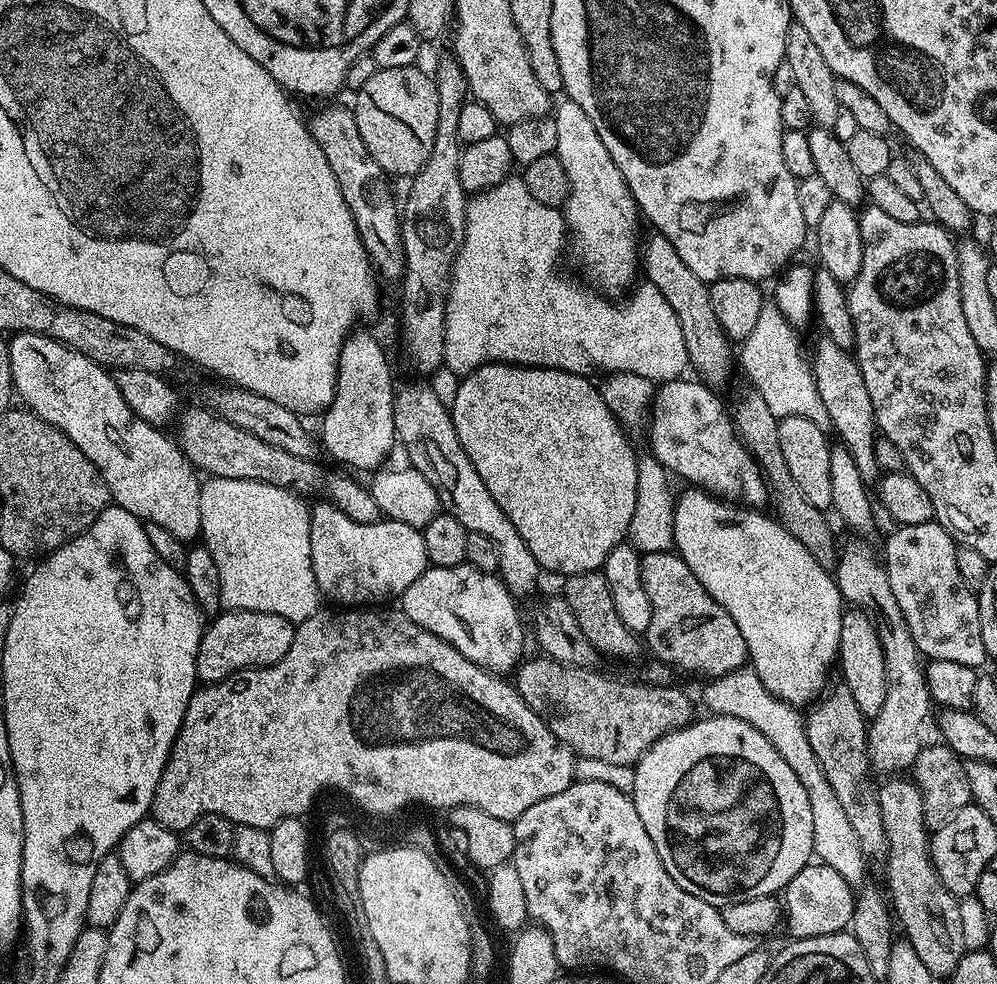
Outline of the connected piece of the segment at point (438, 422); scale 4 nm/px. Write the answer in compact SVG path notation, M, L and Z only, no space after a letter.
M428 382L420 383L424 384L408 384L404 389L401 387L397 391L394 402L394 430L399 447L401 449L404 447L404 452L408 455L407 463L416 468L418 474L422 474L422 478L426 478L426 482L430 482L430 486L434 486L443 511L447 515L458 518L458 522L462 522L462 526L468 533L486 534L486 538L490 538L490 542L494 542L494 546L498 550L498 566L500 567L498 575L508 587L509 592L517 598L530 595L535 590L540 576L542 577L540 563L534 558L534 554L530 554L530 546L526 546L526 542L522 542L522 534L518 534L518 530L514 530L514 522L510 522L510 518L506 518L506 514L502 514L502 506L498 506L498 502L494 502L494 497L490 495L490 490L486 490L486 482L482 482L482 478L478 478L478 470L474 470L470 458L466 458L466 450L462 450L462 442L458 442L452 414L446 407L445 401L444 404L440 401L439 394L428 385Z

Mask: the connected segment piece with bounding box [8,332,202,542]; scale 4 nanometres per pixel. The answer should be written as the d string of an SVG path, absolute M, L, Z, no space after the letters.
M37 332L15 333L8 340L8 357L12 387L15 395L24 399L23 407L38 418L50 422L50 426L62 430L62 434L66 434L66 438L70 438L70 442L74 442L74 446L78 446L78 450L82 450L82 454L94 462L106 482L109 497L119 507L125 508L139 520L163 526L179 540L192 542L192 539L200 536L202 480L197 468L185 458L184 451L171 435L163 436L165 433L161 429L138 418L138 414L126 406L122 394L118 394L116 377L109 369L86 358L86 354L78 354L78 350L67 348L54 338L46 338Z

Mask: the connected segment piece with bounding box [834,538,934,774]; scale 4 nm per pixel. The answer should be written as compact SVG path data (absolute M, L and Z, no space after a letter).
M852 538L839 545L839 560L834 569L834 579L845 605L861 608L874 622L878 630L878 642L882 642L882 656L886 658L886 698L882 701L882 710L871 717L868 724L868 763L871 771L888 772L884 774L900 774L911 769L914 758L924 749L928 736L928 719L932 716L934 701L926 682L925 661L920 655L918 646L914 646L914 638L910 638L910 626L906 626L906 618L902 614L898 601L894 599L894 590L890 590L888 570L883 563L863 544L863 539Z

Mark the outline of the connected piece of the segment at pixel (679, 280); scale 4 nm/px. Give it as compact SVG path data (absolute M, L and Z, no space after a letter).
M653 231L652 236L642 240L642 272L647 283L658 286L662 298L678 314L678 323L682 326L682 338L686 338L689 365L696 368L695 375L709 386L724 384L732 376L734 368L734 344L722 330L722 322L718 322L718 314L714 314L714 305L710 303L708 284L686 262L678 250L660 232Z

